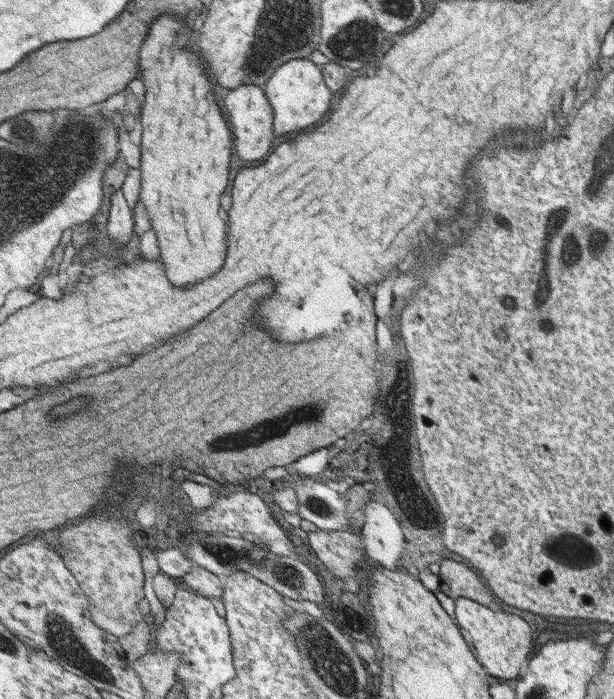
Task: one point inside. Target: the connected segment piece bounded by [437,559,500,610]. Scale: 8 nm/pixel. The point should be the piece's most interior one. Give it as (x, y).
(456, 580)

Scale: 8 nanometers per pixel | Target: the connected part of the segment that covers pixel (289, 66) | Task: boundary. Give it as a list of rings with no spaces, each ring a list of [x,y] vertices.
[[[308,58],[293,59],[278,66],[262,85],[266,99],[273,109],[272,131],[274,137],[301,130],[317,122],[331,104],[331,90],[323,84],[319,68]]]

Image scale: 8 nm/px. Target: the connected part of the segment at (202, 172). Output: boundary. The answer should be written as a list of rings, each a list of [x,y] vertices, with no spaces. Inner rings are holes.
[[[167,13],[160,14],[149,25],[146,38],[139,50],[139,79],[145,87],[141,119],[140,166],[141,190],[138,200],[145,207],[151,220],[157,242],[159,242],[159,258],[163,268],[167,270],[167,278],[175,282],[175,286],[197,284],[203,278],[219,272],[225,264],[227,256],[227,238],[225,238],[225,222],[219,218],[219,206],[223,206],[223,194],[231,190],[231,182],[235,174],[231,174],[231,162],[237,160],[234,153],[235,135],[230,131],[223,114],[222,91],[208,73],[208,66],[200,54],[195,53],[196,25],[186,28],[183,19]],[[188,32],[189,41],[185,47],[175,49],[177,36]]]

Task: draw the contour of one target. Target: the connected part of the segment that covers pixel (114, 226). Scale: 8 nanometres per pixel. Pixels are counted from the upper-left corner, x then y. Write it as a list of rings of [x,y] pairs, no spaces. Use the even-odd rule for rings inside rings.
[[[121,188],[112,197],[110,218],[105,230],[107,230],[109,238],[124,245],[134,237],[131,209],[127,206],[127,198],[125,198],[125,194],[123,194]]]

